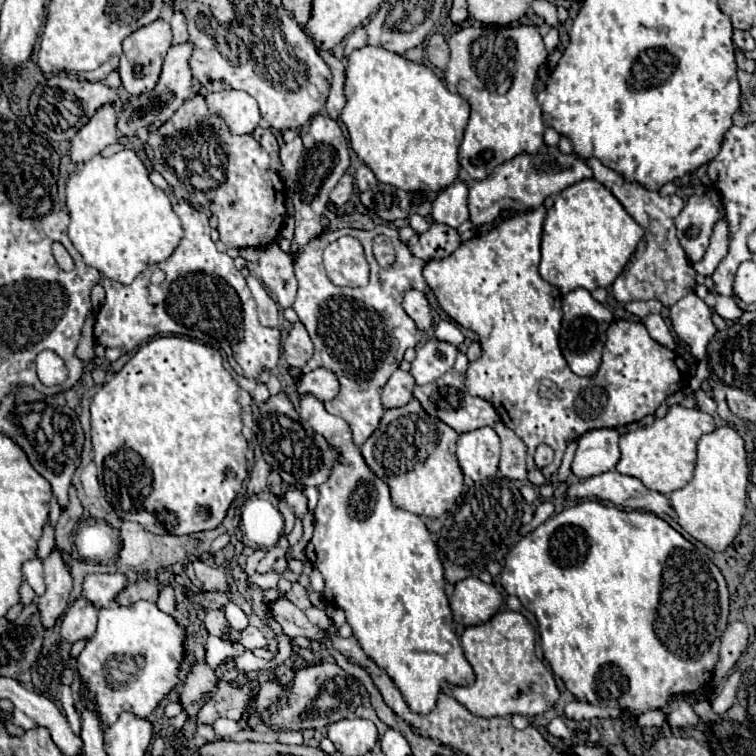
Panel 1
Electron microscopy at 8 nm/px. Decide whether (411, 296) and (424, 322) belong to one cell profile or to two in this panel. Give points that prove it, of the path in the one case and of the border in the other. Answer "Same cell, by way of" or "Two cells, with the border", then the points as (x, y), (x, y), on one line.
Same cell, by way of (422, 314)

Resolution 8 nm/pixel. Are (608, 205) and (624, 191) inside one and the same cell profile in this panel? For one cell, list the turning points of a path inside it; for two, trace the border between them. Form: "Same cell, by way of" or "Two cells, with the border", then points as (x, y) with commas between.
Two cells, with the border (593, 177), (614, 194), (620, 201), (620, 204), (624, 206), (624, 210), (644, 229), (644, 237), (640, 240), (634, 254)

